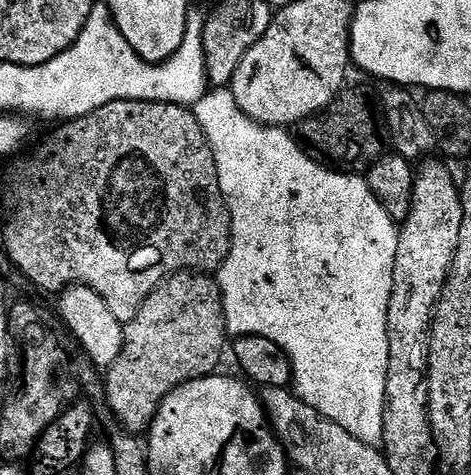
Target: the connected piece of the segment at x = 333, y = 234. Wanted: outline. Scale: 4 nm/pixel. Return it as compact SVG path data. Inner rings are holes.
M216 88L205 93L198 104L192 105L191 111L199 122L203 134L207 134L207 142L215 154L215 166L219 170L219 186L225 195L225 204L229 208L229 217L233 227L233 244L229 248L227 258L219 269L219 283L225 307L225 326L230 337L262 336L271 338L285 353L293 364L292 391L308 406L313 406L324 418L339 426L348 428L351 435L369 445L380 445L383 438L383 422L385 421L385 395L387 394L387 362L389 347L387 346L387 306L393 293L393 271L395 270L395 252L399 250L398 221L387 214L387 210L375 198L369 189L368 179L357 174L346 174L334 170L313 160L292 135L289 136L284 127L256 124L243 110L239 110L239 102L235 102L229 88Z

